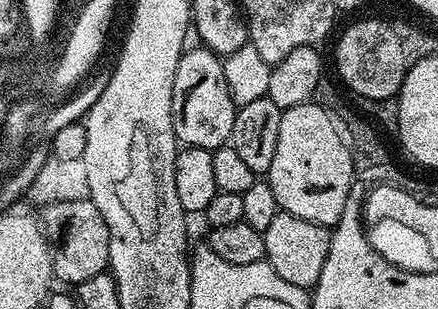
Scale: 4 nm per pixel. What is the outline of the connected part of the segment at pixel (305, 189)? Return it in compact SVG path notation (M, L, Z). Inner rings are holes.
M311 102L282 110L280 134L276 137L276 155L272 158L268 183L272 186L272 194L276 194L276 202L281 211L333 229L338 223L340 214L344 214L344 202L348 202L348 190L356 183L356 169L351 149L335 117L333 120L318 104L321 103Z

